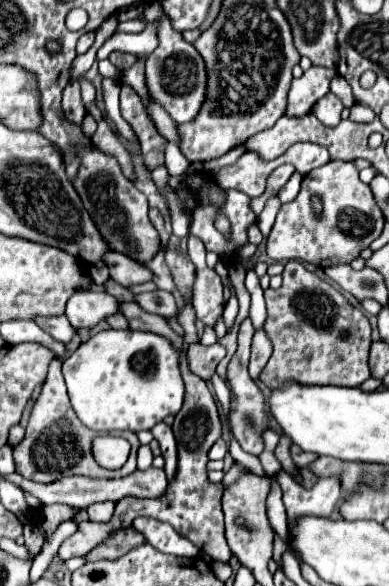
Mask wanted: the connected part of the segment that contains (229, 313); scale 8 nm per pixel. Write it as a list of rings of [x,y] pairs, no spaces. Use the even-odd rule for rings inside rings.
[[[228,279],[228,283],[226,283],[226,287],[228,287],[230,293],[232,293],[230,299],[228,299],[228,303],[226,303],[226,307],[224,307],[224,323],[226,323],[226,329],[230,329],[232,323],[234,323],[236,313],[238,313],[238,299],[236,299],[236,293],[234,293],[234,287],[232,287],[230,279]]]

